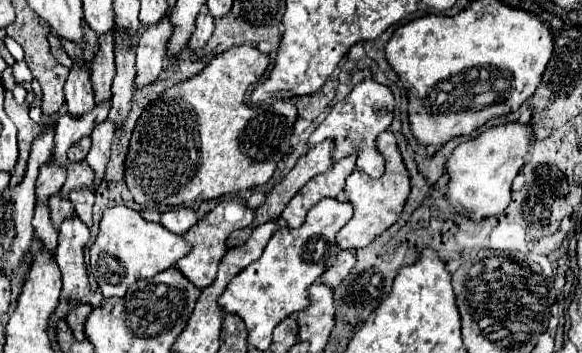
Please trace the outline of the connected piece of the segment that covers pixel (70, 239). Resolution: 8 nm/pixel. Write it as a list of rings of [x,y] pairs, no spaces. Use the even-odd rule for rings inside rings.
[[[66,218],[58,230],[56,262],[62,270],[62,296],[76,304],[84,300],[90,292],[88,274],[84,266],[84,244],[90,238],[90,228],[78,218]]]

